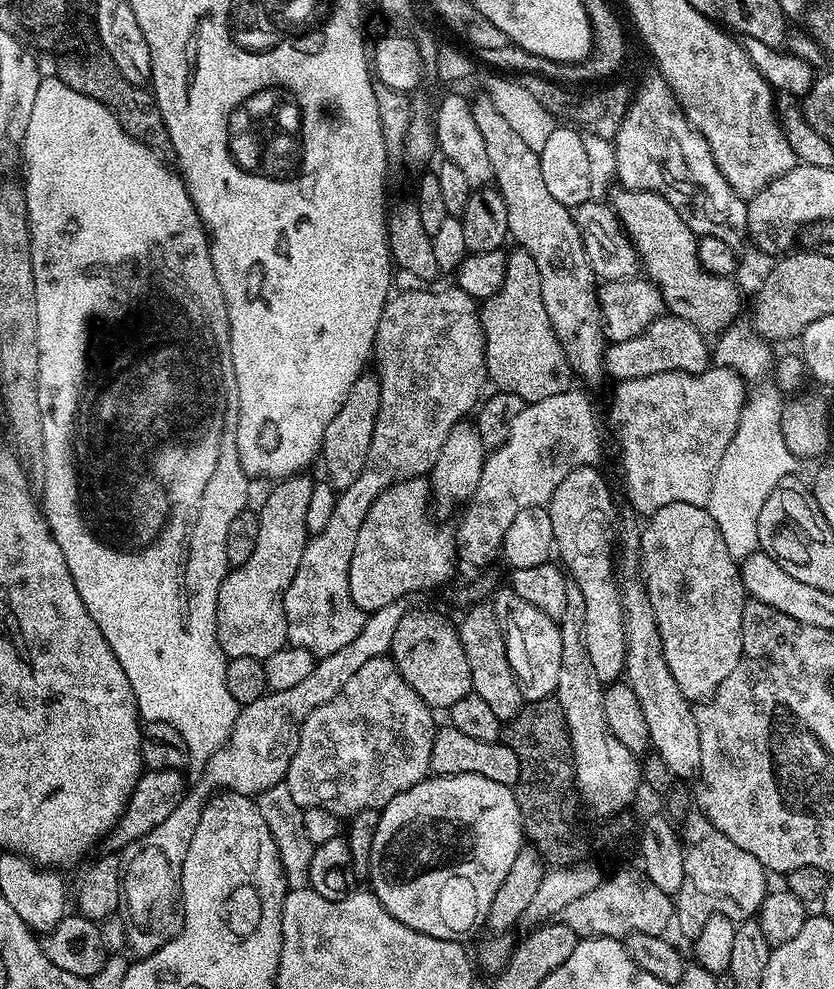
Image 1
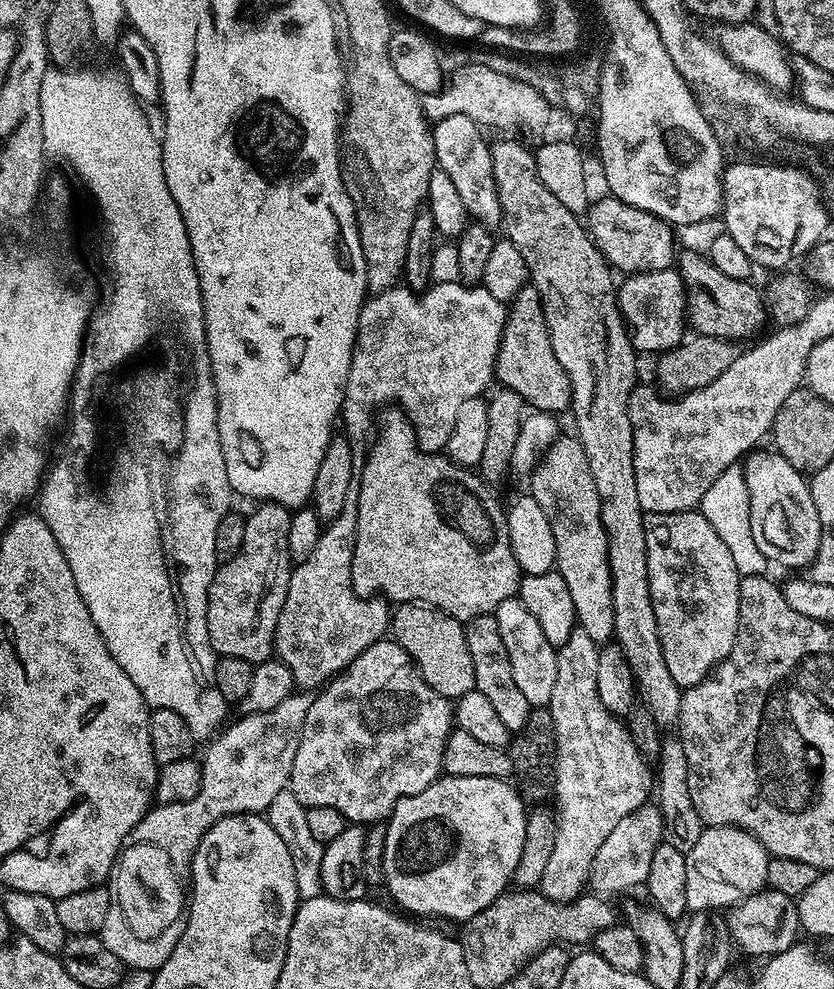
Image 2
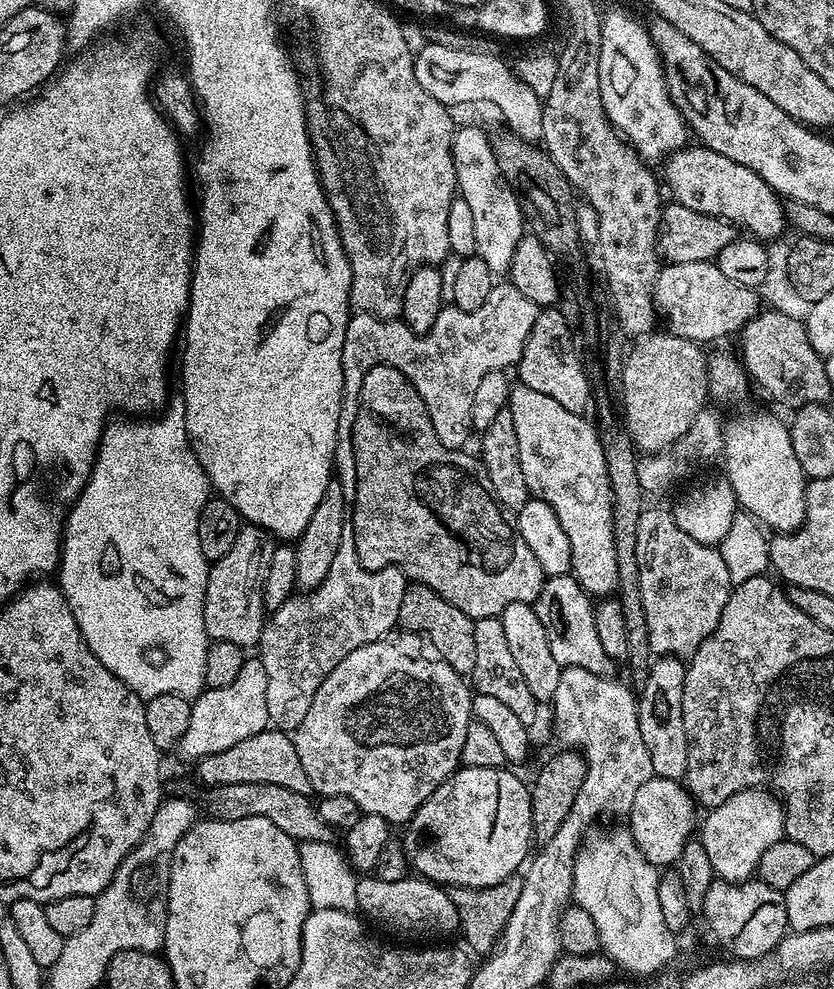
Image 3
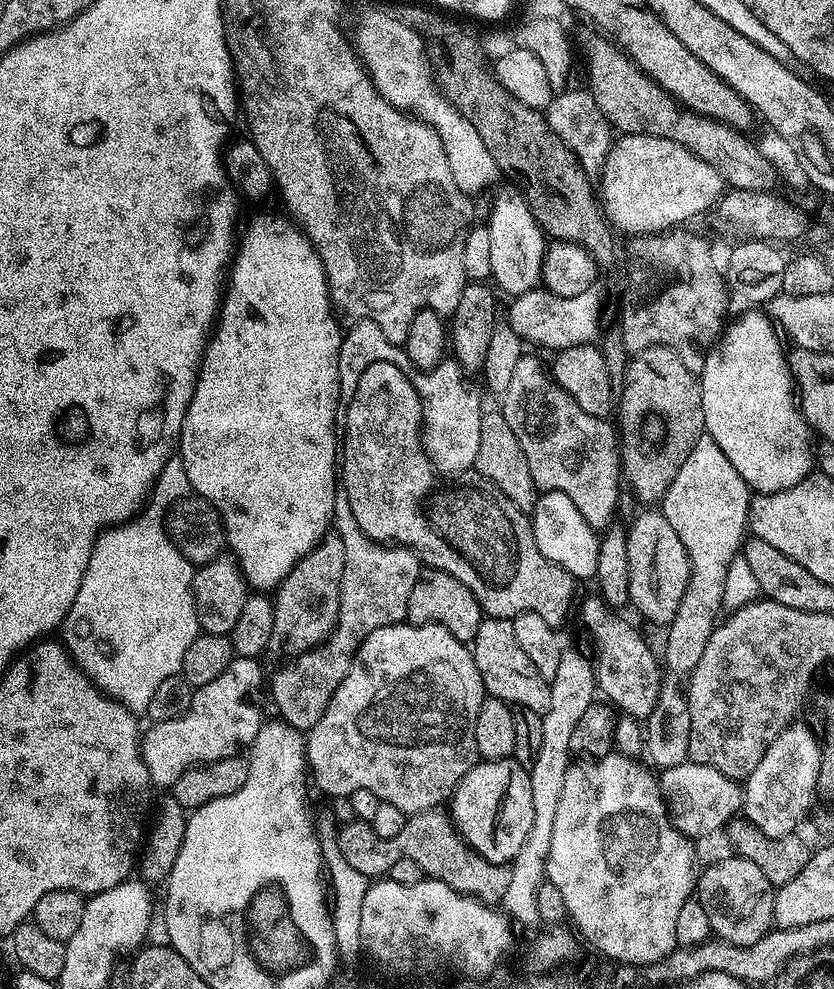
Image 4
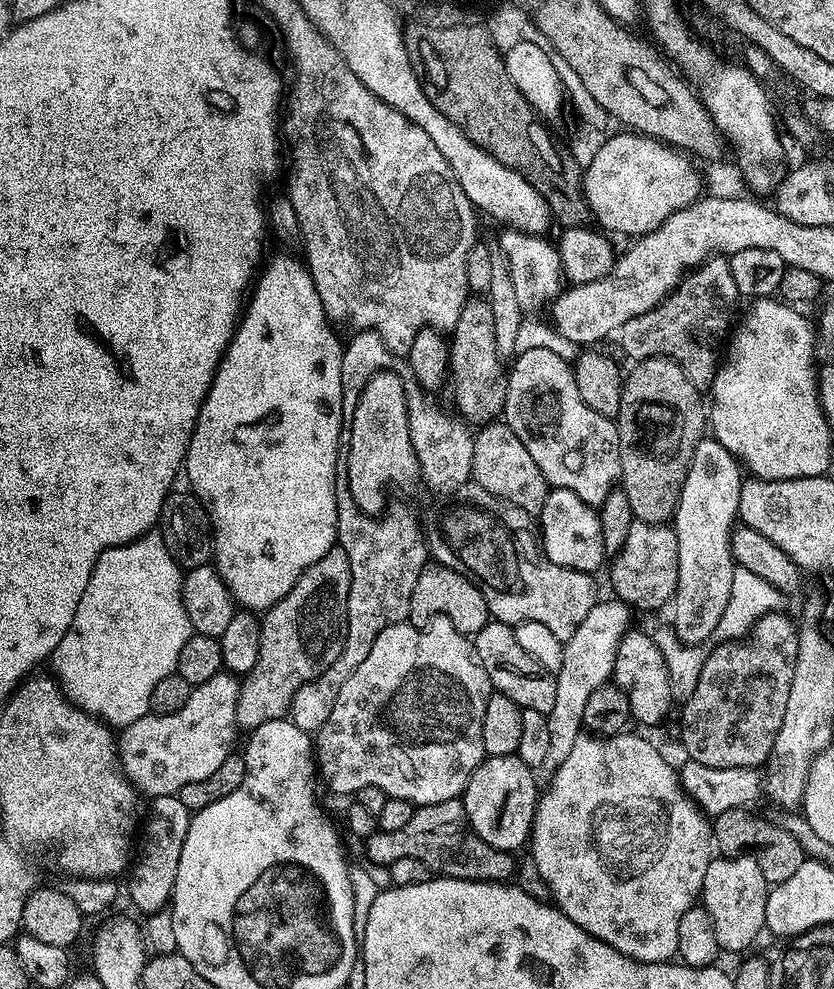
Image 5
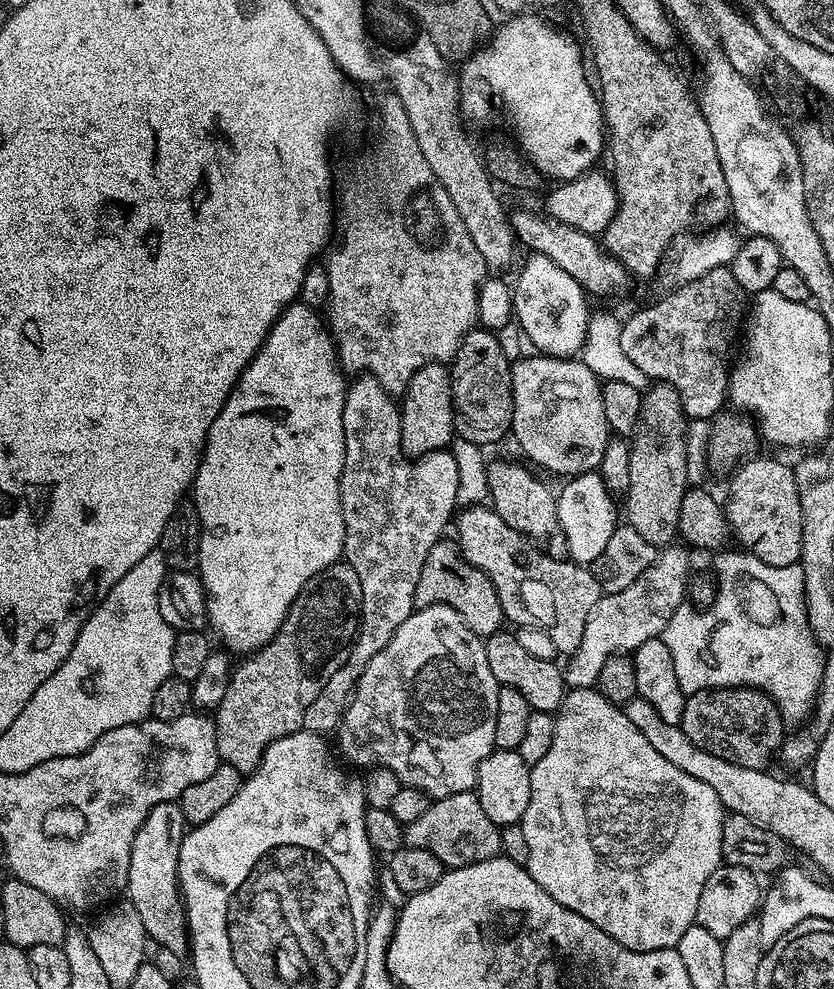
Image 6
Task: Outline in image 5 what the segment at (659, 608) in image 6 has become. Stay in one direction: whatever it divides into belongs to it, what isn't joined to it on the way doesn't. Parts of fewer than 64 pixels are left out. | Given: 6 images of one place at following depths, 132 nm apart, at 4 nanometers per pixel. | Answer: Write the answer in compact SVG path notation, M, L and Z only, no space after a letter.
M601 599L592 607L590 614L586 614L582 626L578 626L578 630L574 630L572 637L564 641L562 670L554 674L558 694L554 701L554 710L546 713L550 726L550 750L546 753L545 769L554 770L564 762L577 736L581 735L586 702L590 694L594 694L594 690L609 683L618 648L624 635L630 630L631 624L628 623L632 620L632 613L634 613L633 609L623 600Z

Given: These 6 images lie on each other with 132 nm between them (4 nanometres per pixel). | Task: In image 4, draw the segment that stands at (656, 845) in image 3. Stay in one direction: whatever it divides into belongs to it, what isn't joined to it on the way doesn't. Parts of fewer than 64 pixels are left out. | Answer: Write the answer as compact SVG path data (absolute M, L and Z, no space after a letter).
M685 762L672 765L659 773L658 783L672 825L687 838L708 836L711 832L718 831L720 827L721 831L742 808L741 785L714 770L709 764Z

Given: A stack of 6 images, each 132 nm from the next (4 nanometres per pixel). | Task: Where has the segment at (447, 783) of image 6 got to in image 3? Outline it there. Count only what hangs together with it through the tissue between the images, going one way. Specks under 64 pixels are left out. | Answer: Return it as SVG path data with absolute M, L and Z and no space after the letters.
M393 630L387 636L378 638L366 646L358 646L358 650L350 650L350 654L346 654L346 658L342 658L342 662L338 662L338 666L330 670L326 682L318 686L318 694L314 694L314 702L310 702L306 718L302 718L302 726L298 726L294 733L298 757L313 784L314 793L320 796L346 794L346 798L354 798L354 802L358 802L361 813L378 814L378 818L386 818L392 826L407 825L413 814L422 806L422 802L426 802L426 798L430 798L430 794L434 794L434 790L438 790L438 786L442 786L442 782L446 782L446 778L450 778L453 772L461 767L460 755L462 741L466 738L466 726L470 726L474 719L472 697L473 693L465 677L459 676L442 658L442 654L438 654L432 643L419 632Z

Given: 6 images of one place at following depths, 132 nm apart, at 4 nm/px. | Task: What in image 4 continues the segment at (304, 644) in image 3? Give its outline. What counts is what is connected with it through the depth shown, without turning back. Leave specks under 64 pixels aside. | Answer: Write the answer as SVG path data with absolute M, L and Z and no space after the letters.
M337 487L334 494L334 531L342 538L342 547L346 549L346 566L342 570L342 582L340 583L340 605L336 614L336 620L331 631L323 642L309 648L306 652L293 655L289 664L284 664L276 673L271 673L272 700L276 703L279 719L285 720L290 726L301 730L307 730L315 726L318 718L322 716L334 690L346 678L350 670L352 660L357 650L362 646L364 639L374 630L382 630L382 626L401 623L408 615L408 603L410 602L410 590L414 590L414 582L422 574L422 561L410 548L399 546L381 546L362 534L358 522L354 522L354 514L350 510L350 502L346 498L344 487Z

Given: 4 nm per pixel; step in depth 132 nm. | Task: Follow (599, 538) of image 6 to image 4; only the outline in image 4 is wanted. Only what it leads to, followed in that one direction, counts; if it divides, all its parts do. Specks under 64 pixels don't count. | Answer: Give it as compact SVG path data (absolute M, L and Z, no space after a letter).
M540 492L536 498L536 506L530 513L534 542L538 542L538 550L562 570L566 570L577 581L591 581L596 575L598 566L598 550L600 541L597 533L582 518L580 511L566 494L561 492Z

